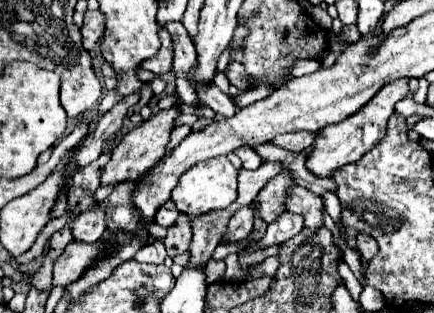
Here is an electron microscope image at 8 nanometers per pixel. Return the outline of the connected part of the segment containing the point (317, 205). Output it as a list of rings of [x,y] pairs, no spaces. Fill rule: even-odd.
[[[300,186],[288,188],[284,206],[294,214],[306,216],[308,228],[314,228],[314,224],[322,224],[322,206],[324,206],[322,200],[318,200],[318,196],[310,196],[310,192],[306,192]]]

